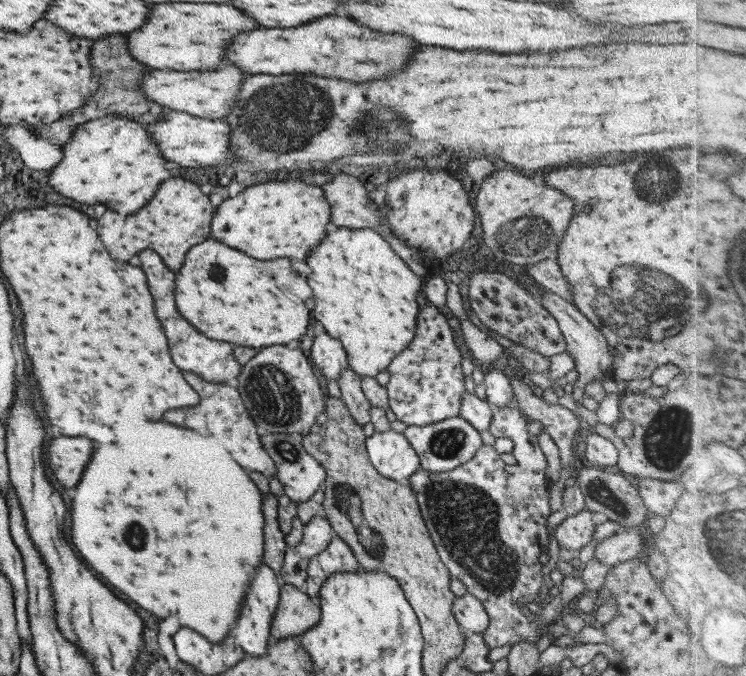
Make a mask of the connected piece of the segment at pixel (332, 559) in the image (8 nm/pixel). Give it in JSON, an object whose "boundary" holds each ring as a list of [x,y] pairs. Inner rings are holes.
{"boundary":[[[335,536],[326,549],[309,560],[306,593],[316,600],[316,598],[319,598],[323,582],[330,578],[332,574],[340,572],[356,573],[361,569],[359,565],[353,550],[339,537]]]}

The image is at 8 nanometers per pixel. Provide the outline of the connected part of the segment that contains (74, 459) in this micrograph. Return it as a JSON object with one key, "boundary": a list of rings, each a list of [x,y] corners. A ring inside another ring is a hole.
{"boundary":[[[54,438],[48,444],[46,460],[58,484],[64,488],[74,488],[90,460],[94,444],[88,438]]]}

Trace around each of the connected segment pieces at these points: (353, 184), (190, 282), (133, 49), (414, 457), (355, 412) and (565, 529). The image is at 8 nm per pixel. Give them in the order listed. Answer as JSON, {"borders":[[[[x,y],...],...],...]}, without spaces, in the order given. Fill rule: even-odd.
{"borders":[[[[338,174],[322,190],[330,205],[330,220],[338,227],[373,230],[384,220],[384,214],[370,199],[364,184],[354,176]]],[[[213,237],[192,246],[185,256],[184,266],[176,274],[176,308],[204,336],[236,346],[260,348],[288,344],[306,334],[310,322],[306,304],[270,296],[274,292],[270,262],[256,262]]],[[[168,2],[168,4],[152,4],[151,8],[152,14],[148,16],[148,22],[140,30],[134,30],[132,34],[126,36],[130,55],[150,70],[209,71],[226,66],[226,64],[230,64],[230,61],[226,59],[228,46],[232,46],[232,44],[228,44],[228,42],[232,42],[230,38],[236,38],[238,32],[258,28],[255,20],[244,18],[246,14],[238,12],[234,6],[226,6],[226,4],[194,4],[194,2],[174,4],[174,2]]],[[[392,429],[375,432],[365,440],[365,447],[370,462],[382,476],[404,486],[412,484],[411,478],[421,464],[417,452],[402,433]]],[[[344,369],[339,376],[339,387],[342,401],[356,422],[361,427],[371,422],[369,415],[371,404],[361,389],[360,376],[352,369]]],[[[585,508],[578,514],[568,516],[562,524],[554,529],[554,537],[559,548],[566,548],[566,550],[577,553],[592,541],[594,530],[592,513]]]]}

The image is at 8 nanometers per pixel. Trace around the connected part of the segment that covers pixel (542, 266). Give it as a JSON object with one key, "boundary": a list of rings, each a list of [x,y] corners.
{"boundary":[[[552,259],[539,260],[528,266],[527,272],[545,289],[573,304],[573,292],[567,279],[562,276],[559,264]]]}

